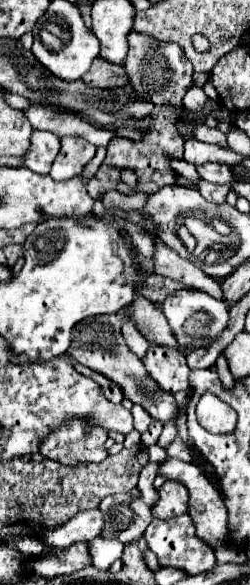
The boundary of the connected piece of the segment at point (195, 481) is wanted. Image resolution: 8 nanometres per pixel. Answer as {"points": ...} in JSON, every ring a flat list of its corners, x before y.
{"points":[[166,457,162,463,158,463,158,473,168,477,168,479,180,479,188,487,188,491,190,491,188,511,192,511,200,539,206,539,206,543,212,547,222,547,224,543,228,543,228,511,226,511,226,505,224,505,220,493,212,487,212,483,206,481,204,473,194,463,182,463,182,461,172,459,172,457]]}

